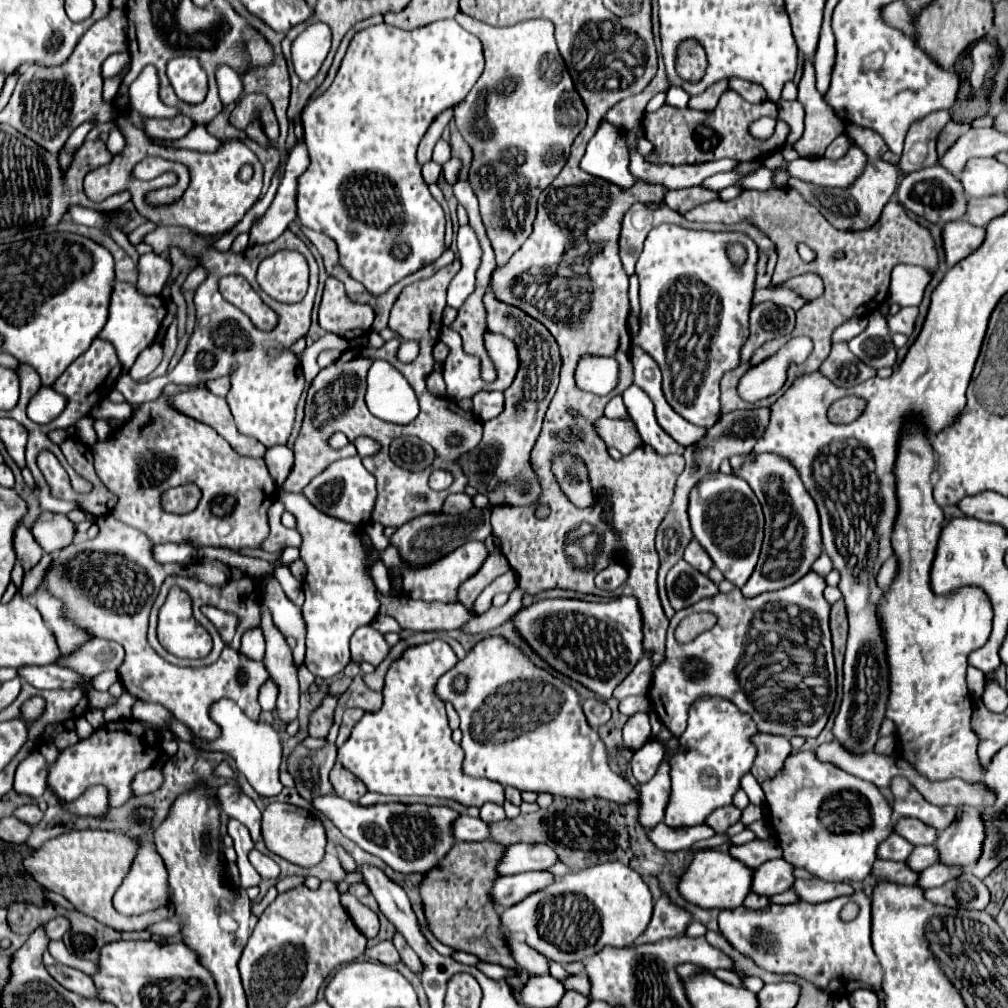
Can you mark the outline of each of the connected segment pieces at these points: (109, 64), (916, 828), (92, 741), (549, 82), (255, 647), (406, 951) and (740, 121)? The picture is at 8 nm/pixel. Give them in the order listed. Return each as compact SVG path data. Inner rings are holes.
M126 51L109 56L102 64L102 74L104 74L104 76L114 76L114 74L124 66L124 64L117 64L117 62L120 62L120 54L130 53Z
M900 818L894 826L894 832L906 838L910 844L920 846L920 844L934 844L936 832L934 828L928 828L926 824L920 824L920 820L912 818Z
M134 720L110 722L100 732L96 730L88 740L76 742L74 746L62 750L60 760L52 766L52 772L48 774L48 782L58 794L58 798L64 802L76 800L88 786L102 784L110 790L110 806L118 808L132 798L132 776L136 776L136 772L150 768L156 762L158 754L160 742L154 730L148 730L136 724Z
M462 12L456 14L456 22L482 42L486 66L468 96L454 108L454 122L466 144L472 148L472 164L466 180L478 198L480 216L496 252L496 262L506 264L516 248L520 248L530 236L532 220L536 216L536 200L566 164L572 140L586 124L586 108L574 90L564 60L560 60L550 22L524 20L514 26L494 28ZM510 192L522 192L522 206L514 202Z
M260 628L244 632L238 654L246 656L250 660L262 660L264 658L264 636L262 636Z
M396 932L396 936L394 936L394 946L396 946L398 954L400 954L400 962L402 962L402 964L406 964L414 974L422 974L422 972L424 972L424 964L420 962L418 954L406 944L406 940L404 940L398 932Z
M728 88L722 94L716 110L710 114L696 112L696 110L674 110L674 108L662 106L660 110L644 116L644 136L656 148L656 152L652 156L648 156L648 160L652 164L674 164L674 166L720 160L720 158L734 158L734 160L742 160L742 162L744 160L758 160L768 150L772 152L774 148L782 146L788 138L788 132L790 132L788 124L778 120L776 132L772 134L772 138L768 138L768 140L752 138L752 142L750 142L750 134L748 134L750 118L754 122L762 116L778 118L776 102L764 100L758 104L750 104L732 88ZM674 126L676 126L676 130L674 130ZM750 144L752 144L752 150L750 150Z

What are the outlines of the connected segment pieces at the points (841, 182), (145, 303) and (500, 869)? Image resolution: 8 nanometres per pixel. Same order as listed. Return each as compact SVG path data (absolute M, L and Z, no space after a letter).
M851 139L852 146L848 148L848 152L840 158L840 160L828 160L828 158L798 158L787 164L787 171L794 178L802 180L802 182L810 182L810 184L818 184L818 186L848 186L852 184L852 180L856 180L856 176L860 176L860 172L864 170L864 152L854 144Z
M114 282L112 284L112 298L110 298L110 312L108 312L108 322L100 332L100 338L108 340L114 344L118 352L118 360L124 370L130 370L132 364L136 362L138 354L154 344L156 334L160 330L160 324L166 316L166 302L162 296L146 296L138 292L136 284L130 282Z
M512 844L496 864L498 876L520 874L528 870L546 870L556 860L556 854L546 844Z

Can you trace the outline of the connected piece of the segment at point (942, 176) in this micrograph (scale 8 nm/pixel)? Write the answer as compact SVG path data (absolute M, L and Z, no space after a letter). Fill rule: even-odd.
M938 164L904 176L896 188L896 202L902 204L908 212L920 218L926 218L928 222L934 222L934 224L958 220L964 216L964 208L966 208L966 196L964 196L964 190L960 188L960 182L956 180L956 176L952 176L946 168Z

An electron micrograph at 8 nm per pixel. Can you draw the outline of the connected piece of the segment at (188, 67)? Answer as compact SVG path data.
M190 56L172 58L168 62L168 78L180 100L190 104L198 104L204 100L208 84L206 84L206 74L198 66L196 58Z

